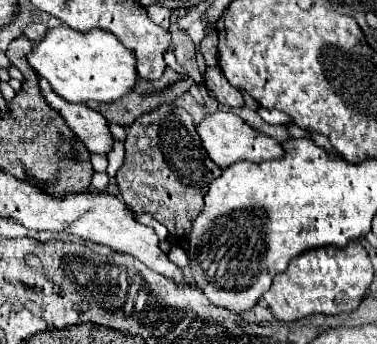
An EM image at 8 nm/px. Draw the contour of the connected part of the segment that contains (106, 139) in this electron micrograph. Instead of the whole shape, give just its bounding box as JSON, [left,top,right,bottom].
[38,79,112,153]

